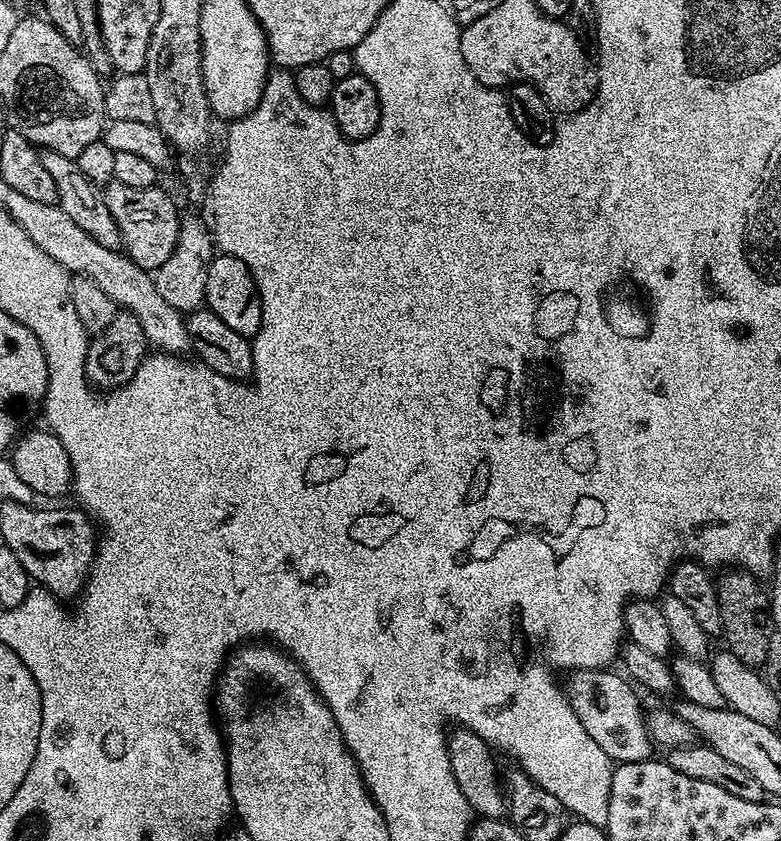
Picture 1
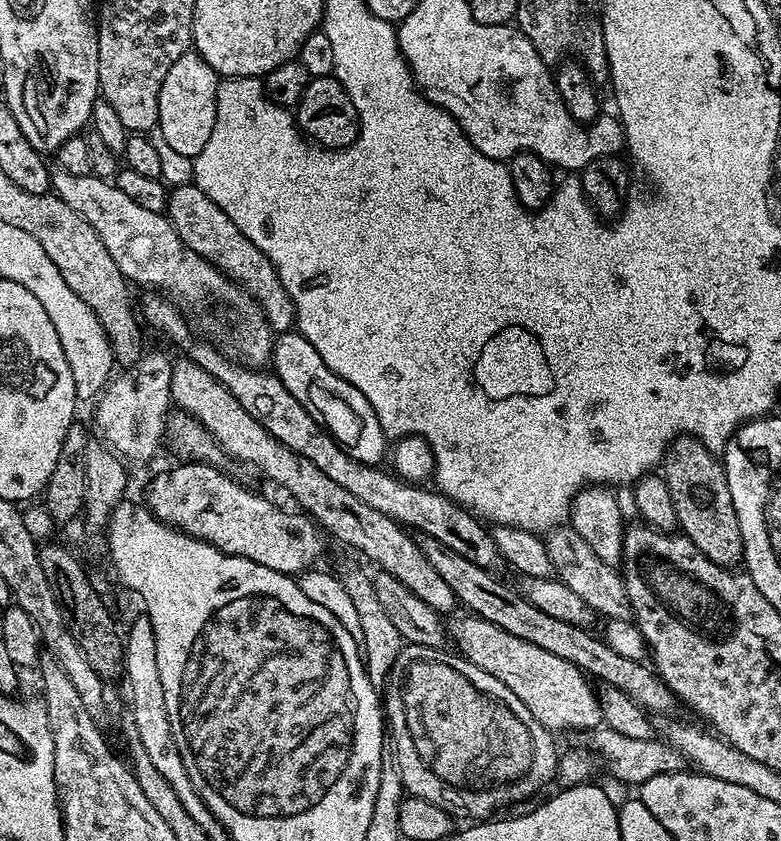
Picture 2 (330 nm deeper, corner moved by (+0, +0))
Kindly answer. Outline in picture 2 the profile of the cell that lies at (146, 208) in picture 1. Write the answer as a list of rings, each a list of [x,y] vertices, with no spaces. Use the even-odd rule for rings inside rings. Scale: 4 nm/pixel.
[[[195,182],[178,185],[169,191],[166,215],[182,242],[186,242],[194,254],[209,260],[219,272],[227,274],[260,302],[273,333],[293,331],[296,307],[286,294],[286,286],[282,286],[282,278],[278,278],[278,270],[274,270],[270,258],[266,258],[266,254],[262,254],[262,250],[258,250],[258,246],[254,246],[254,242],[250,242],[250,238],[246,238],[234,222],[230,222],[227,214],[210,198],[206,198],[206,194],[202,194]]]

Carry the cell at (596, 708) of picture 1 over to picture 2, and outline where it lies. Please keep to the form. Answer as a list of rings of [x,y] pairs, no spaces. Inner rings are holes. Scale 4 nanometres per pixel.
[[[180,358],[172,365],[172,403],[181,413],[192,416],[199,424],[206,426],[208,433],[219,442],[220,448],[231,459],[233,456],[234,459],[241,460],[242,463],[249,464],[252,468],[257,468],[270,483],[285,488],[301,504],[299,507],[329,537],[333,536],[333,541],[344,546],[356,547],[365,561],[373,560],[379,571],[390,574],[395,580],[402,582],[402,586],[406,586],[415,596],[422,598],[422,602],[426,602],[426,606],[430,606],[435,612],[447,614],[447,612],[458,608],[455,594],[450,590],[450,586],[446,586],[446,582],[439,576],[438,570],[434,570],[434,566],[430,566],[430,562],[426,562],[426,554],[422,554],[417,537],[411,531],[405,530],[386,514],[374,510],[374,506],[366,506],[366,502],[354,498],[354,494],[350,494],[350,490],[346,490],[346,486],[338,486],[338,482],[333,482],[325,472],[318,470],[318,466],[314,466],[314,462],[297,456],[294,450],[290,450],[285,444],[278,442],[278,438],[270,435],[254,417],[246,414],[246,410],[242,410],[242,406],[234,398],[234,394],[230,394],[230,390],[226,390],[226,386],[222,386],[213,376],[206,374],[206,370],[202,370],[202,366],[198,366],[193,360]]]

